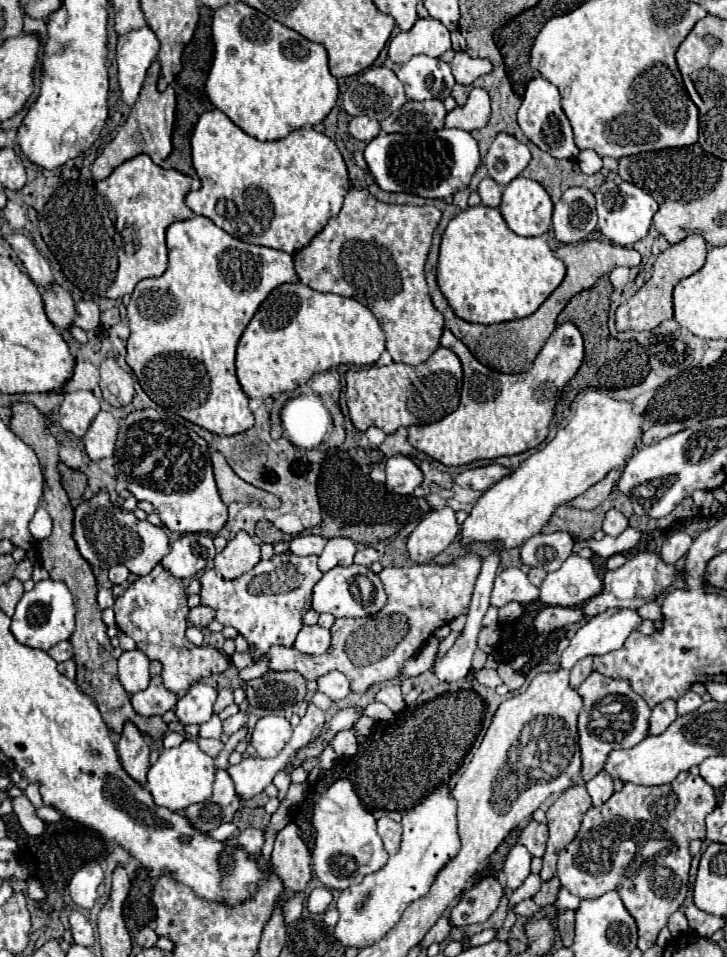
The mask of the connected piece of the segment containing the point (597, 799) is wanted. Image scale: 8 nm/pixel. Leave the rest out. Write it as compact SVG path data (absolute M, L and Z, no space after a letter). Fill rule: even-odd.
M599 771L593 779L589 779L585 783L585 789L589 791L593 805L601 807L611 795L613 795L613 779L609 779L609 775L605 775L605 771Z

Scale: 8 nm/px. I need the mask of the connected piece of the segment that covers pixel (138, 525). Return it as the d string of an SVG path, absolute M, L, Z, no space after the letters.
M101 489L91 501L81 501L73 511L73 539L79 553L91 567L101 567L101 561L109 565L121 563L135 575L147 575L169 553L169 539L161 527L149 521L139 521L133 513L109 501L109 493Z

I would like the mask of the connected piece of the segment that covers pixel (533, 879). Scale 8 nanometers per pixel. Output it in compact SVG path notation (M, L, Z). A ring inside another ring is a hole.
M529 873L529 877L523 881L523 885L521 885L519 889L515 889L513 895L509 897L509 909L511 909L513 905L517 905L519 901L533 897L533 895L539 891L539 887L541 887L541 879L539 879L539 875Z

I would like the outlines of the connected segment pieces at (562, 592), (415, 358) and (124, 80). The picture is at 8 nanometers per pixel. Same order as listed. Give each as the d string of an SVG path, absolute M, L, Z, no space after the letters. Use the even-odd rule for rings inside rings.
M571 555L557 571L545 577L539 589L545 605L577 607L595 597L601 587L593 563L579 555Z
M351 187L343 209L337 217L333 217L327 227L313 237L313 241L299 249L295 259L295 271L299 275L299 281L303 285L309 285L311 289L323 291L323 293L335 293L349 299L355 299L371 309L375 319L379 321L385 339L387 339L387 351L393 357L395 363L407 363L407 365L419 365L431 357L431 353L439 347L439 339L443 333L443 315L433 307L429 289L423 275L423 265L429 255L431 247L431 235L441 221L441 211L433 205L413 207L411 205L389 205L377 201L367 189L355 189Z
M149 27L119 35L117 43L117 67L119 67L119 87L125 105L133 107L145 81L149 65L159 53L159 41Z

